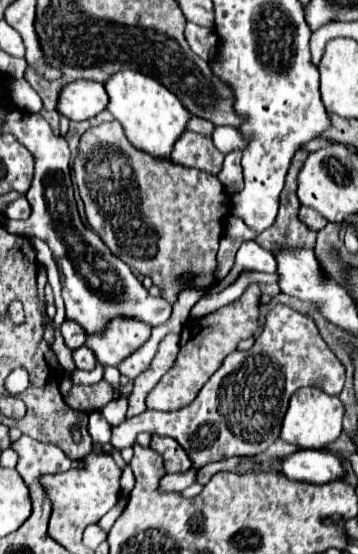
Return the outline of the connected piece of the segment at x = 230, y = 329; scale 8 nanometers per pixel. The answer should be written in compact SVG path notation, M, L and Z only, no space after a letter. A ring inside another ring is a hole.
M246 290L238 300L210 312L204 318L188 318L180 332L180 352L174 366L160 378L160 382L148 392L146 406L152 410L180 410L190 404L208 378L220 368L222 360L232 354L240 340L254 336L258 324L258 298L260 290Z

